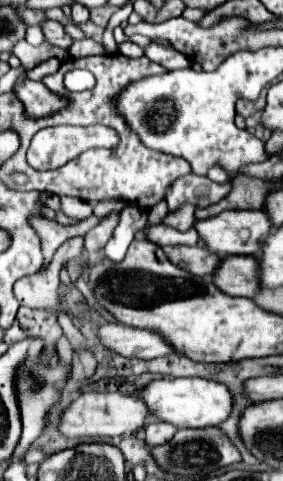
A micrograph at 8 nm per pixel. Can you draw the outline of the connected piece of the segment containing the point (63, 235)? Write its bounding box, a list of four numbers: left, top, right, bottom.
[32,215,102,269]

